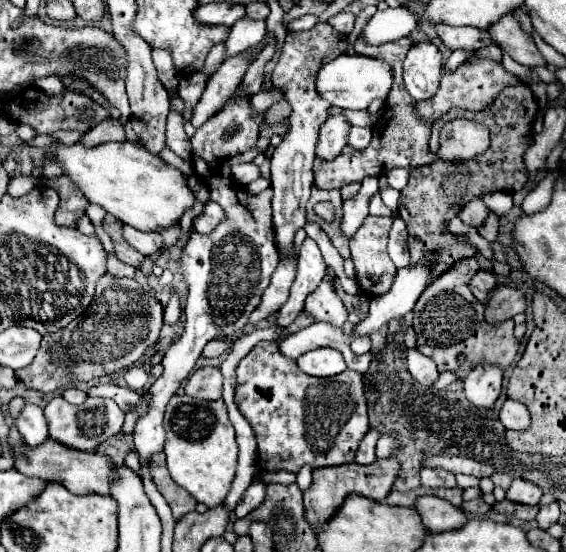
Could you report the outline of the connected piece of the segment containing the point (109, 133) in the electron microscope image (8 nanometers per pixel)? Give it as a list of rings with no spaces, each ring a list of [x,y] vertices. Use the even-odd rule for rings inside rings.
[[[108,118],[100,122],[90,132],[86,132],[86,136],[80,142],[84,142],[86,146],[96,146],[102,142],[112,142],[112,140],[126,140],[124,124],[120,122],[120,118]]]

